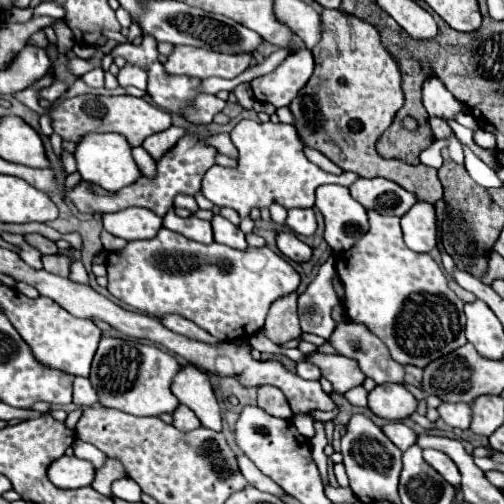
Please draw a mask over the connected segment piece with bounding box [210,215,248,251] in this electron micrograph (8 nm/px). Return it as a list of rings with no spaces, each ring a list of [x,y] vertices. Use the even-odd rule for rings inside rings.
[[[214,215],[210,219],[210,223],[212,223],[212,231],[214,231],[214,241],[234,247],[234,249],[242,249],[242,251],[248,247],[244,233],[236,225],[232,225],[228,219],[224,219],[222,215]]]

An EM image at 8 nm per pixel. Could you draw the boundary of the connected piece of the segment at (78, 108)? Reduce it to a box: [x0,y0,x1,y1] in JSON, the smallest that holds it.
[14,85,172,147]

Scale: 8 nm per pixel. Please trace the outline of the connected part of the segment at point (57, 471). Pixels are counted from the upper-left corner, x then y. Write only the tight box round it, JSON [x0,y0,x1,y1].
[48,457,94,489]

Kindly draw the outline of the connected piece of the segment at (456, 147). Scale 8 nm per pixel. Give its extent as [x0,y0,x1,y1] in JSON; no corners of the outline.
[446,135,464,163]

